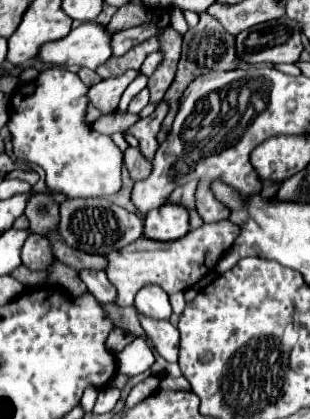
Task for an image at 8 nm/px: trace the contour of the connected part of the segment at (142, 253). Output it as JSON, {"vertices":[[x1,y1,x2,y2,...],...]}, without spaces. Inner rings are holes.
{"vertices":[[229,221,221,223,209,223,201,225,199,229,187,233,185,237,177,239,175,243,157,243,149,241,145,237,137,239,135,243,111,251,107,255,107,279,109,283,117,289,117,307,129,307,133,305,135,293,145,285,145,283,155,283,159,285,165,293,177,293,177,291,187,291,193,283,197,283,209,269,217,265,217,259,231,247,233,239,237,237,237,227,233,227]]}

